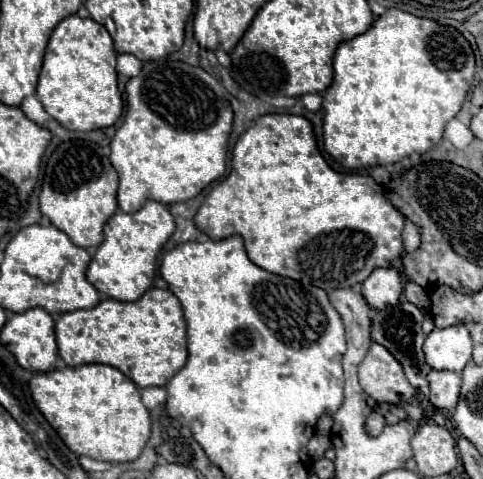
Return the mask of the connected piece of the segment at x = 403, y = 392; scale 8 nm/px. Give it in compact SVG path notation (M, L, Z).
M371 343L367 357L361 361L359 383L377 403L407 403L417 393L407 381L401 363L379 343Z

